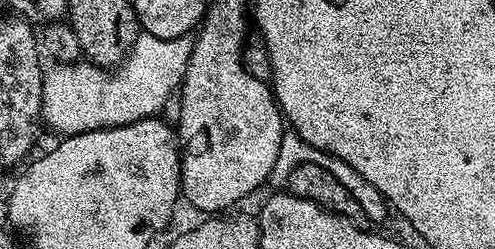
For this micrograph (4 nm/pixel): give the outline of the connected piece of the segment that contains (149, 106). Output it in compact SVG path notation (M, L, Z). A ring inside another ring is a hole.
M141 31L134 46L128 52L124 63L115 70L99 68L91 62L74 64L53 63L44 74L42 86L42 106L40 114L45 125L60 132L61 137L80 135L88 131L102 131L103 128L124 127L142 119L159 117L168 99L184 82L186 66L190 62L190 54L194 50L195 35L189 34L178 38L154 38L154 34Z

